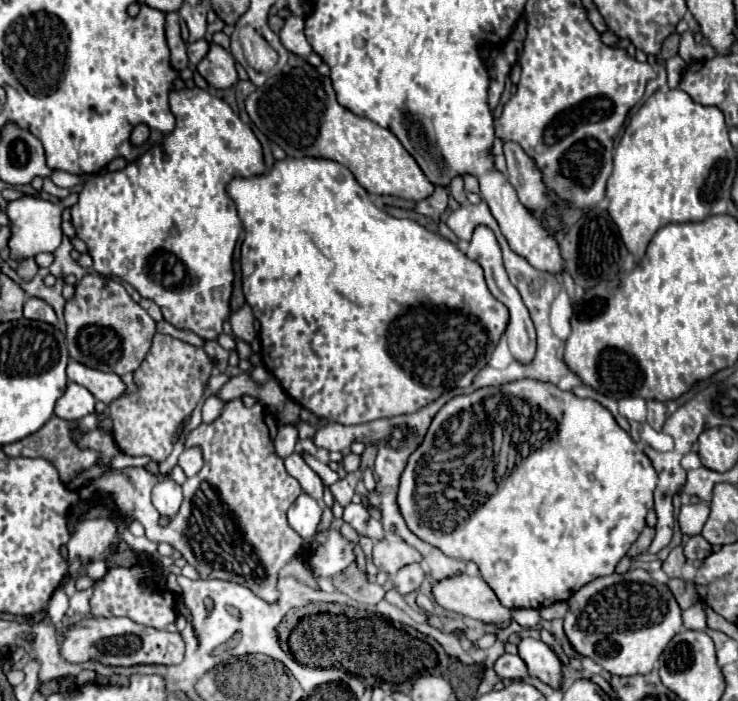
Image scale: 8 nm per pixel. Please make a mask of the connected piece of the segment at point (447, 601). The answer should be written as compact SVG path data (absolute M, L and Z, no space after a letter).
M460 572L450 578L442 578L432 584L432 596L444 610L480 622L490 622L500 628L510 622L510 610L498 602L482 576L468 576L466 572Z

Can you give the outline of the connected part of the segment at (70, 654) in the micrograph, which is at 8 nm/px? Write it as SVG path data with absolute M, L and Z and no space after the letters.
M86 618L64 630L66 640L60 652L68 662L98 660L112 666L132 664L180 664L184 658L184 640L178 632L156 630L132 622L130 618Z

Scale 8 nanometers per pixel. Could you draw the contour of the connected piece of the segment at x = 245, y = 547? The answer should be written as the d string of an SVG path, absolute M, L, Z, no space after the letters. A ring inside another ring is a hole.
M242 400L226 402L216 422L198 426L186 440L186 446L192 448L186 448L178 460L186 476L192 478L184 482L184 502L168 525L160 524L160 514L150 502L152 486L164 478L150 474L146 468L112 470L84 486L80 496L92 498L96 492L112 494L122 516L140 520L146 528L148 540L156 544L166 542L176 548L184 560L198 570L200 578L218 578L242 584L258 598L274 604L280 598L276 586L278 572L300 556L306 544L286 520L286 510L302 490L296 478L284 470L284 460L276 454L276 430L276 418L262 404L256 402L248 408ZM210 490L218 492L220 500L210 500Z

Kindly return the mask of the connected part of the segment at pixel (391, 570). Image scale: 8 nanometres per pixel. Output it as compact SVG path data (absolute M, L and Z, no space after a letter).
M384 538L374 544L372 560L378 566L378 570L386 574L396 574L402 566L410 562L420 562L422 558L420 558L420 552L412 550L412 546L408 546L406 542Z

